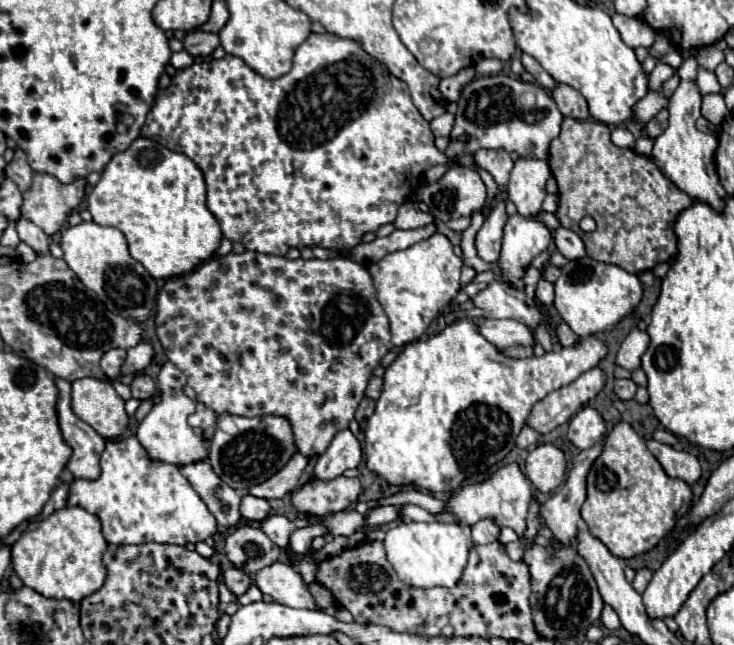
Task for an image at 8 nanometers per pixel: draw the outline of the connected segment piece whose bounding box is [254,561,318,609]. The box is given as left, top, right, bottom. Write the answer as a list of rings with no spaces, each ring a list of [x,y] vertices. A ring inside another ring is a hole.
[[[278,561],[272,567],[264,567],[264,571],[258,571],[254,575],[254,583],[262,593],[268,593],[280,605],[318,609],[306,581],[288,563]]]

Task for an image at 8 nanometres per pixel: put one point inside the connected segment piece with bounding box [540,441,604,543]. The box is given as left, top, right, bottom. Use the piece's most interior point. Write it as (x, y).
(561, 511)

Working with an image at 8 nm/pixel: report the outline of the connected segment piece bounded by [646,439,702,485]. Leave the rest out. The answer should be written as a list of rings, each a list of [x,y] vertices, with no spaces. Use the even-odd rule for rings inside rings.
[[[648,439],[646,443],[648,443],[648,449],[652,451],[652,455],[660,461],[664,471],[672,479],[682,479],[688,485],[694,485],[700,479],[702,467],[700,467],[700,461],[694,455],[690,455],[686,451],[676,451],[674,447],[658,443],[654,439]]]

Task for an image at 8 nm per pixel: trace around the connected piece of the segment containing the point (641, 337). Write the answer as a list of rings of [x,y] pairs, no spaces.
[[[634,327],[628,337],[622,341],[618,355],[616,355],[616,365],[628,369],[628,371],[636,371],[640,367],[640,357],[644,355],[644,351],[648,349],[648,333],[640,331],[638,327]]]

